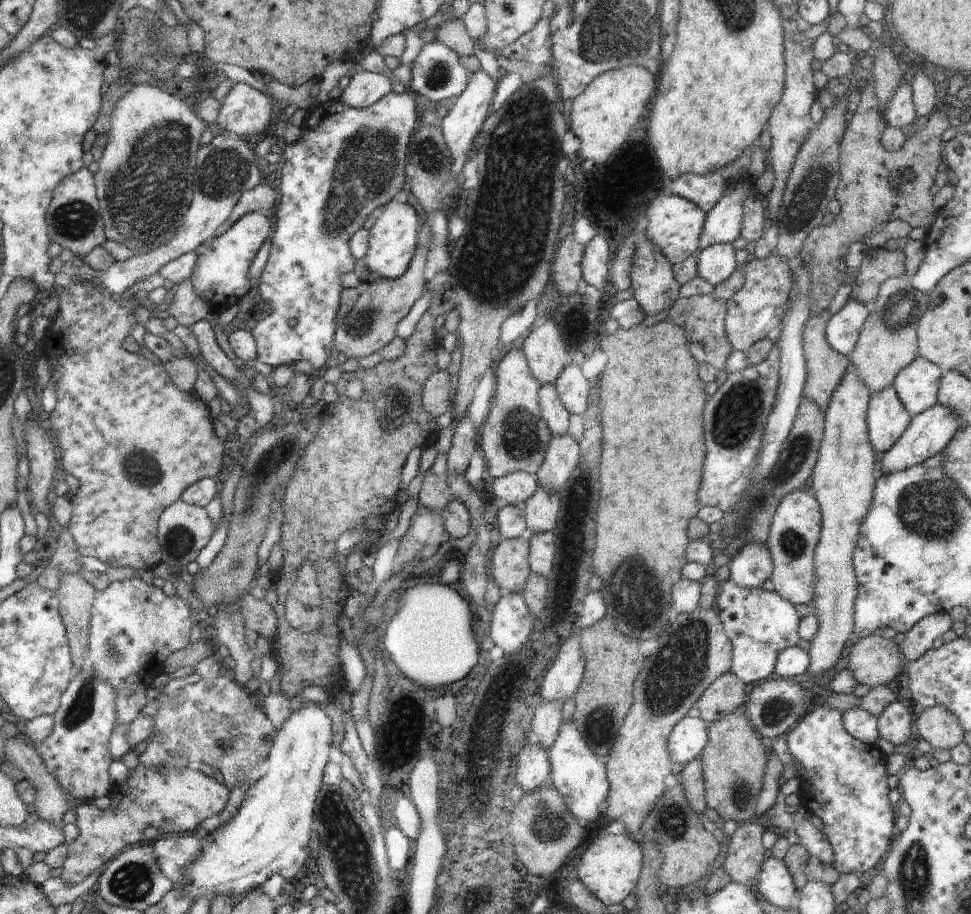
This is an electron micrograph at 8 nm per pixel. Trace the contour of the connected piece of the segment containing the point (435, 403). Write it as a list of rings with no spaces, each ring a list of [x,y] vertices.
[[[439,369],[428,377],[422,393],[423,407],[428,415],[435,419],[452,410],[453,399],[450,396],[450,375],[448,371]]]

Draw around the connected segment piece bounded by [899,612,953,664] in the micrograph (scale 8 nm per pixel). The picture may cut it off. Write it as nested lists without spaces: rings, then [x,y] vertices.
[[[934,613],[921,618],[908,632],[905,632],[899,649],[906,663],[918,660],[932,649],[932,644],[952,629],[953,620],[947,613]]]

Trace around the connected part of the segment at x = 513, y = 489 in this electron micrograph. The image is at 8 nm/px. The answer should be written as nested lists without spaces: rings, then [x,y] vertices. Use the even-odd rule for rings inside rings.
[[[512,471],[508,474],[499,476],[493,479],[493,485],[491,491],[494,496],[501,499],[501,503],[506,500],[508,505],[520,505],[524,506],[525,500],[528,500],[534,494],[536,487],[538,486],[537,476],[527,473],[526,471]]]

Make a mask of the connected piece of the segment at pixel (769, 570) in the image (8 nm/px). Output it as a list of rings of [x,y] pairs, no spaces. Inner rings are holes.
[[[748,543],[728,563],[730,579],[739,587],[759,589],[773,573],[773,562],[767,545]]]

